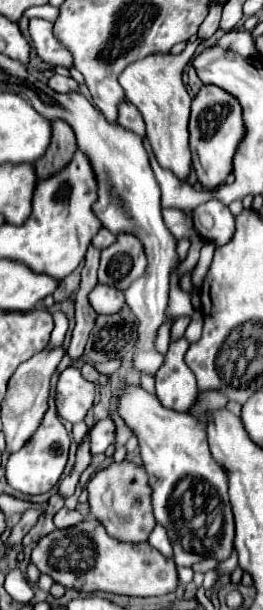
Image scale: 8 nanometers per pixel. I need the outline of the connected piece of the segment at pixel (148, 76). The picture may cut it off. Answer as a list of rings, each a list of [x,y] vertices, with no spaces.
[[[205,39],[190,43],[180,55],[154,53],[130,63],[118,77],[126,99],[136,105],[146,123],[146,137],[152,145],[152,153],[160,167],[170,169],[178,179],[186,181],[192,171],[190,165],[190,145],[188,145],[188,115],[190,115],[190,95],[182,83],[182,69],[194,55],[198,45]]]

